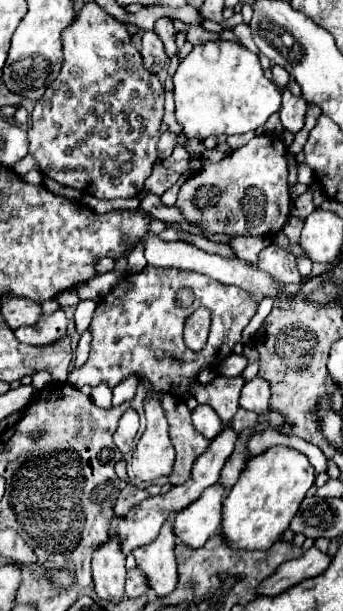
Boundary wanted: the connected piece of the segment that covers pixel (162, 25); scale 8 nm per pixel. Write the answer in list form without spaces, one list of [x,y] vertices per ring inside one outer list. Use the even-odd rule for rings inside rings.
[[[159,18],[155,22],[155,28],[153,32],[161,38],[161,42],[165,44],[165,52],[169,58],[173,58],[177,54],[177,46],[175,46],[175,28],[171,24],[169,18]]]

